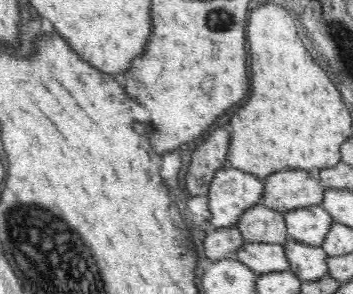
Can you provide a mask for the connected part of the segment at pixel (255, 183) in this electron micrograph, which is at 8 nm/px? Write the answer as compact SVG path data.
M219 168L206 194L211 227L236 226L248 208L261 202L263 191L263 180L255 175L235 168Z

